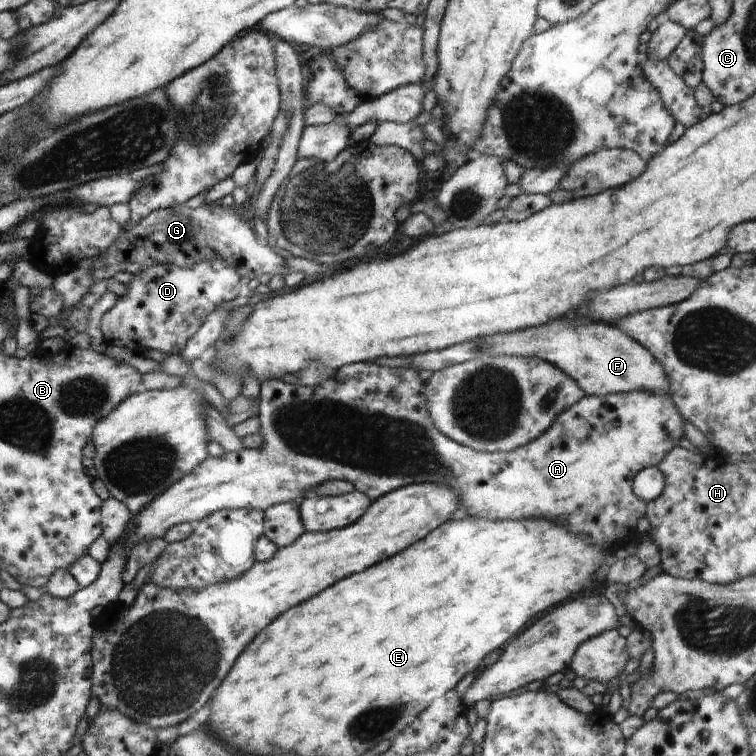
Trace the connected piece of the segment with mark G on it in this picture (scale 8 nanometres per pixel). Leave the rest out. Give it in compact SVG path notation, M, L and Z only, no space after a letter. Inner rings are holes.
M215 202L202 204L199 208L192 210L184 203L176 207L155 209L140 223L124 230L108 249L92 258L95 260L95 264L91 269L91 279L94 279L95 282L112 279L118 272L138 275L155 265L173 265L188 269L198 262L208 261L217 257L222 258L222 261L225 261L225 264L231 267L240 278L248 277L249 279L266 280L277 274L286 276L286 260L275 254L273 249L270 244L262 244L254 230L246 222L242 222L241 215L230 212L228 207L223 208L218 202Z

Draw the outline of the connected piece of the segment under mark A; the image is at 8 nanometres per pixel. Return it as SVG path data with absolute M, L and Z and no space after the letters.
M360 362L349 363L336 370L335 374L329 379L324 380L322 377L319 381L319 386L304 387L297 384L288 384L278 377L264 379L261 382L261 390L259 393L259 408L258 420L260 420L260 434L264 436L264 444L254 449L244 449L240 452L226 452L224 456L208 457L204 462L200 462L198 466L190 474L186 474L172 484L170 488L166 488L160 496L156 496L142 512L138 512L138 516L126 524L124 534L118 538L118 543L124 548L128 548L126 552L126 560L130 558L131 551L136 544L151 541L156 538L164 538L164 534L177 524L182 523L197 523L199 520L204 520L210 514L214 514L219 510L238 510L247 508L248 510L265 510L269 506L280 504L283 502L298 502L310 494L316 486L324 484L324 482L332 482L332 480L341 480L349 482L354 486L358 492L363 492L372 501L377 498L388 494L393 490L398 490L402 486L410 486L410 484L438 484L438 486L448 486L450 490L454 490L460 498L461 504L458 502L458 508L462 506L468 510L468 516L472 518L482 518L482 520L522 520L522 518L546 518L554 524L560 524L562 528L566 528L568 532L572 532L574 536L582 536L586 540L586 544L602 548L612 553L620 546L628 542L634 542L638 524L638 520L645 516L646 501L638 498L633 491L633 480L636 473L646 467L658 466L660 461L664 460L664 456L680 444L680 440L684 437L684 430L682 424L686 422L672 398L668 393L659 391L631 391L626 393L613 393L608 395L585 395L577 404L571 408L567 408L560 416L552 423L552 426L528 444L511 450L510 452L482 452L472 450L472 448L458 444L451 438L444 436L440 430L436 430L430 418L428 418L428 410L425 408L425 399L422 395L424 382L419 378L419 372L414 371L411 367L408 368L388 368L373 364L373 362Z

